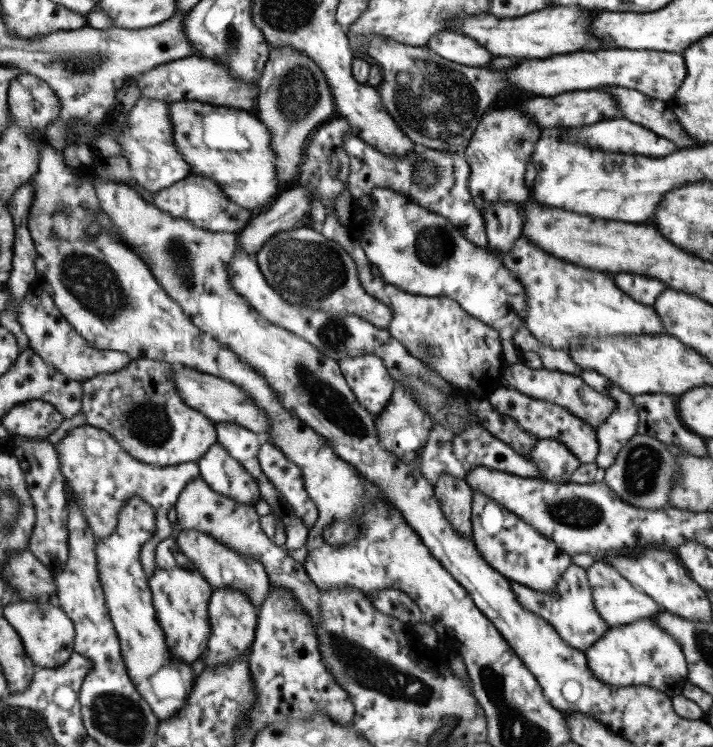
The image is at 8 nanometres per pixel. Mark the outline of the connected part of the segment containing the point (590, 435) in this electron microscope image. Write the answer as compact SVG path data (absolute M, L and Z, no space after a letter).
M505 386L497 387L487 396L487 399L493 410L513 419L519 429L535 437L535 439L555 439L567 447L567 450L577 458L580 464L594 462L598 451L594 428L580 418L573 416L567 409L550 402L529 398L525 394Z

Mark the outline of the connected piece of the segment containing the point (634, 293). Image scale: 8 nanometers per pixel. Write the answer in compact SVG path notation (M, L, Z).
M629 272L615 273L613 282L626 296L629 296L634 302L643 304L643 306L652 306L661 291L667 288L656 278Z

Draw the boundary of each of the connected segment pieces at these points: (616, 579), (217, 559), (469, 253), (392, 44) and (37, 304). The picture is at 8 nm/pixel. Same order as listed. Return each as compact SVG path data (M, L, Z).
M597 559L591 566L586 568L586 578L591 591L594 609L609 627L626 625L640 618L651 617L656 613L659 604L627 582L625 578L621 578L617 574L617 570L603 562L603 560Z
M182 530L173 538L178 549L196 566L197 571L212 589L232 588L240 590L252 603L257 612L268 591L268 579L263 565L250 556L239 554L228 546L217 542L204 532L198 530Z
M372 188L371 192L354 199L351 220L346 224L348 235L358 242L366 259L380 272L380 278L405 293L423 297L453 299L465 313L510 337L525 326L525 291L520 282L507 270L501 260L489 250L469 242L446 218L386 188Z
M370 36L362 47L381 70L381 82L375 87L381 106L399 130L415 145L460 152L470 141L479 119L489 104L509 90L538 97L553 97L569 90L589 90L597 86L625 86L639 90L651 99L671 99L685 78L684 58L680 53L655 50L597 50L557 54L544 59L514 61L513 70L487 70L463 66L437 56L427 46L407 46L390 38Z
M35 288L33 302L29 302L27 296L19 299L15 311L17 311L15 318L21 327L21 332L28 340L29 348L41 358L42 362L45 362L45 365L51 366L68 380L85 381L97 374L115 373L131 360L124 353L114 350L96 350L87 346L85 340L77 335L75 330L60 316L51 298L46 293L43 294L41 288Z

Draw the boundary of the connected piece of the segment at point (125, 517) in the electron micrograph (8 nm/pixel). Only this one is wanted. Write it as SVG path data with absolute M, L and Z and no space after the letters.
M133 496L120 513L115 530L107 537L95 538L94 553L104 605L114 626L127 674L160 721L176 715L191 690L194 678L191 664L172 658L170 649L166 647L152 605L148 578L141 570L138 554L155 527L154 510L141 498Z

